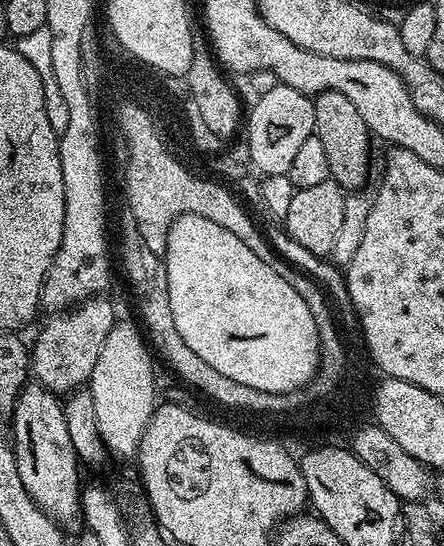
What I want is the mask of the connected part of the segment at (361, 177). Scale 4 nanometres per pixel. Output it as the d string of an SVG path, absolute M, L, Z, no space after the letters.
M330 90L314 97L313 111L315 112L314 131L316 137L323 140L330 178L347 192L358 191L355 189L361 187L367 180L369 142L371 143L371 135L363 121L363 116L359 115L355 104L347 96Z

